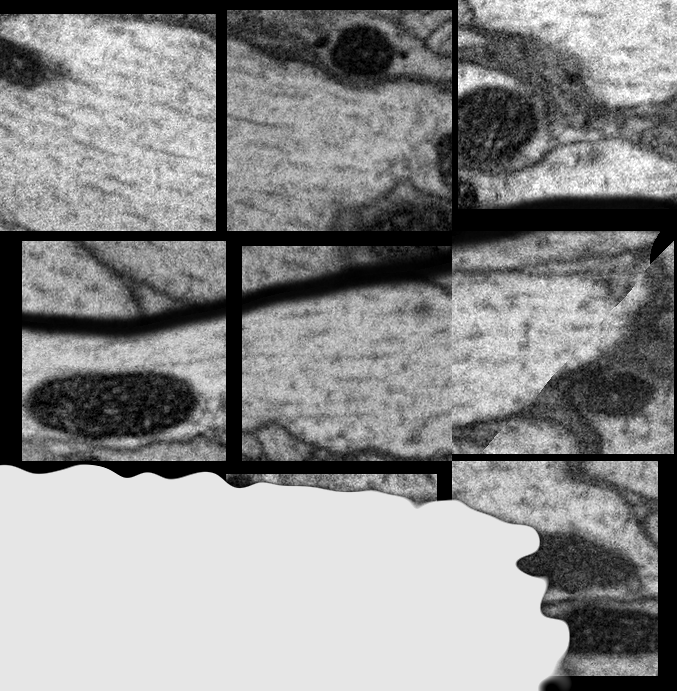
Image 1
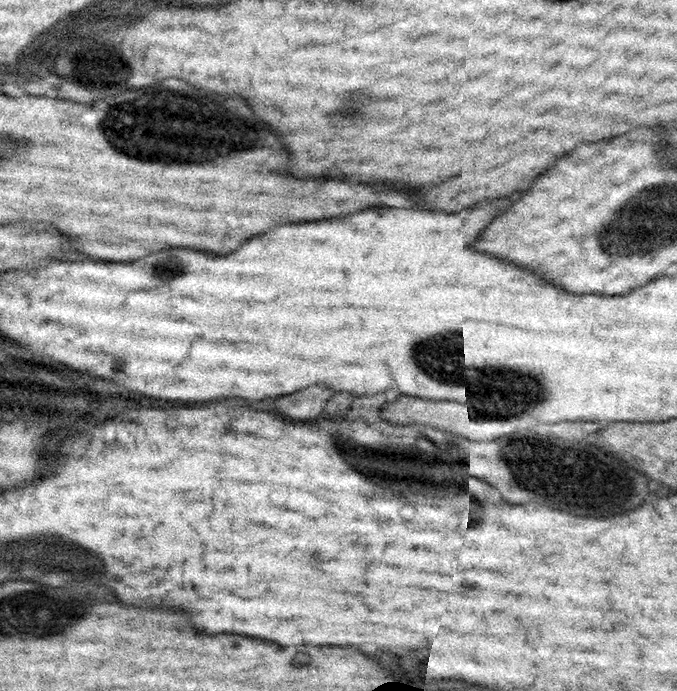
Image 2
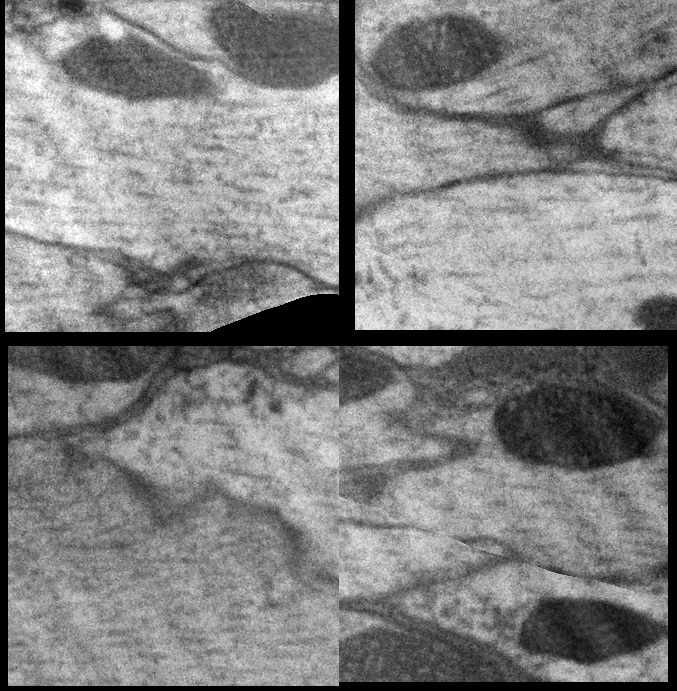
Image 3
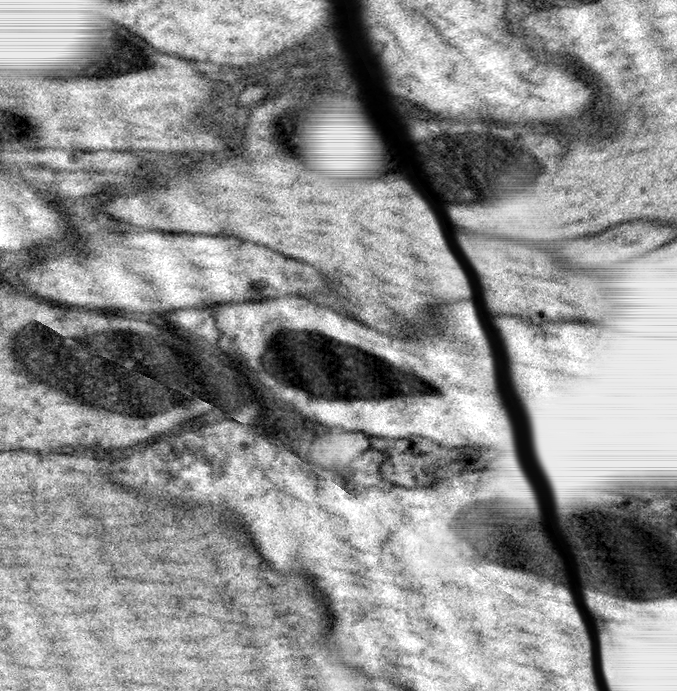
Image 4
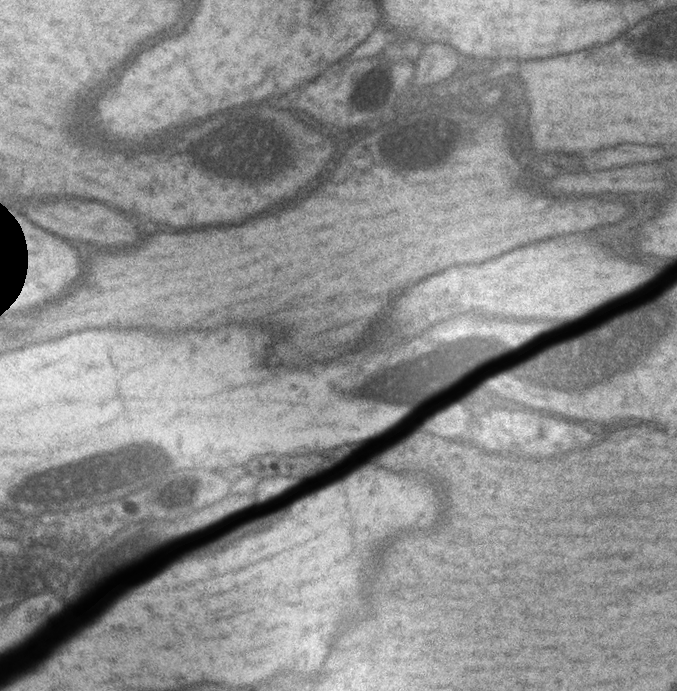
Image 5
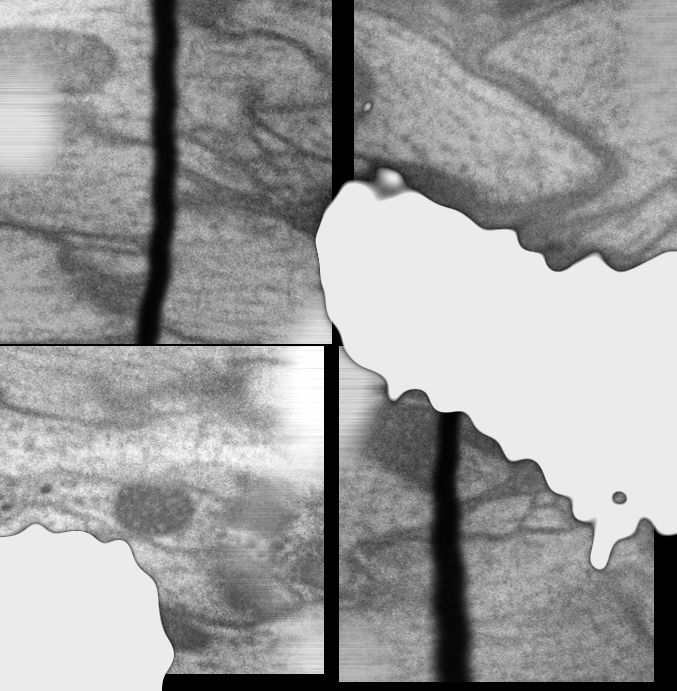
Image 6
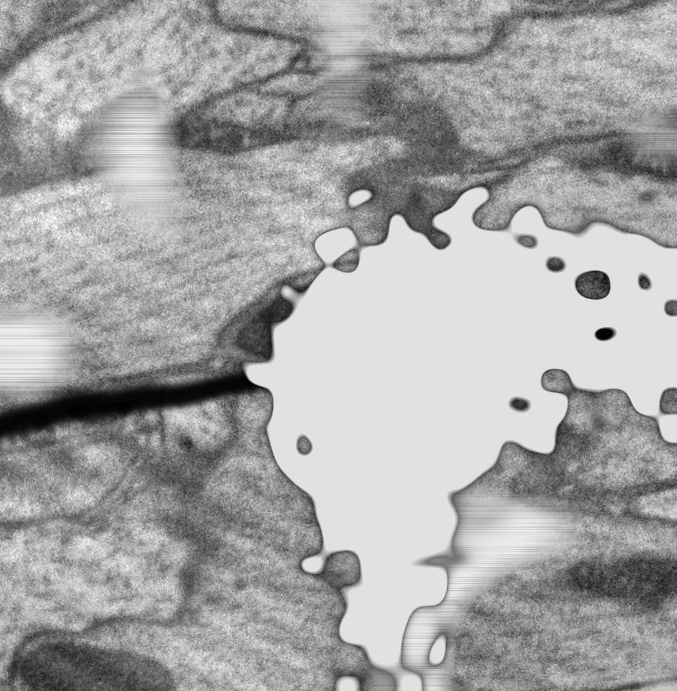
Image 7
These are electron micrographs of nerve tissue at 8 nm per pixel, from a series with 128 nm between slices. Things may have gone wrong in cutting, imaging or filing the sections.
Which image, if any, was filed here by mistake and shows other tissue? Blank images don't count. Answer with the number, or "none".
none

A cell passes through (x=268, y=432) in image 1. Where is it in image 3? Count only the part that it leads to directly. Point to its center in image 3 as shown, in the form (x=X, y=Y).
(x=309, y=363)

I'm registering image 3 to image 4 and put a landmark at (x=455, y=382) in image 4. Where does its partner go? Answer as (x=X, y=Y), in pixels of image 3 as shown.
(x=408, y=270)

